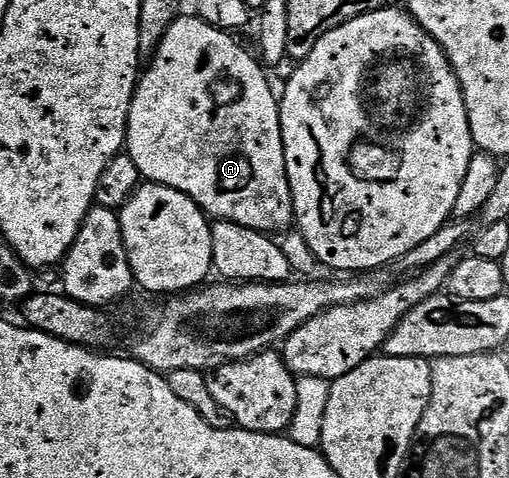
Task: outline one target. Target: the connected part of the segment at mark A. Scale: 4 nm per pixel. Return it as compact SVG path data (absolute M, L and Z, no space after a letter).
M180 17L173 25L169 25L158 49L155 50L154 55L150 56L148 63L151 64L148 67L146 64L145 70L140 74L139 83L135 86L135 96L129 109L125 151L131 156L133 165L137 165L140 176L146 182L160 183L185 193L198 207L202 207L212 220L245 225L254 231L276 233L275 231L285 230L287 226L290 228L295 217L291 186L285 169L285 149L279 124L279 99L277 91L271 88L271 83L267 80L266 73L268 74L268 72L265 70L264 64L256 56L255 60L235 39L238 38L234 34L217 29L198 17L192 17L192 19Z

